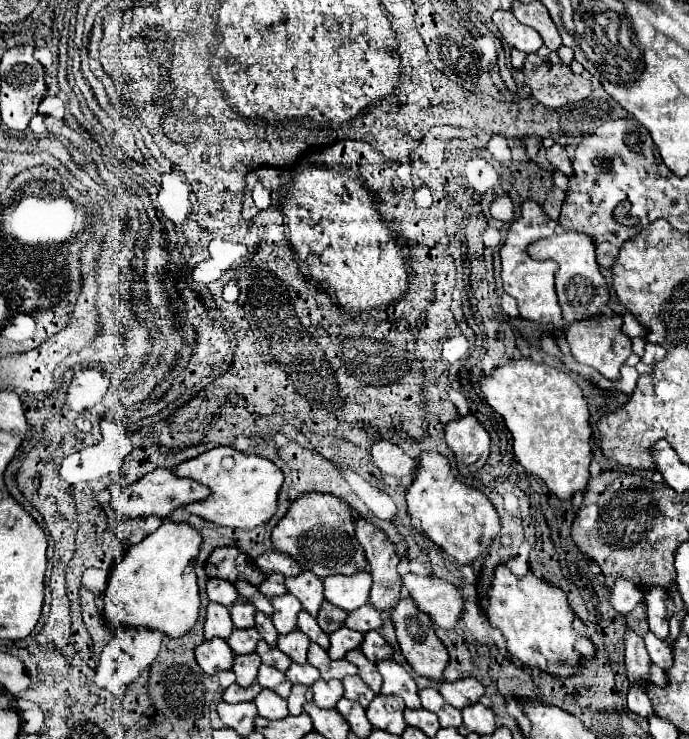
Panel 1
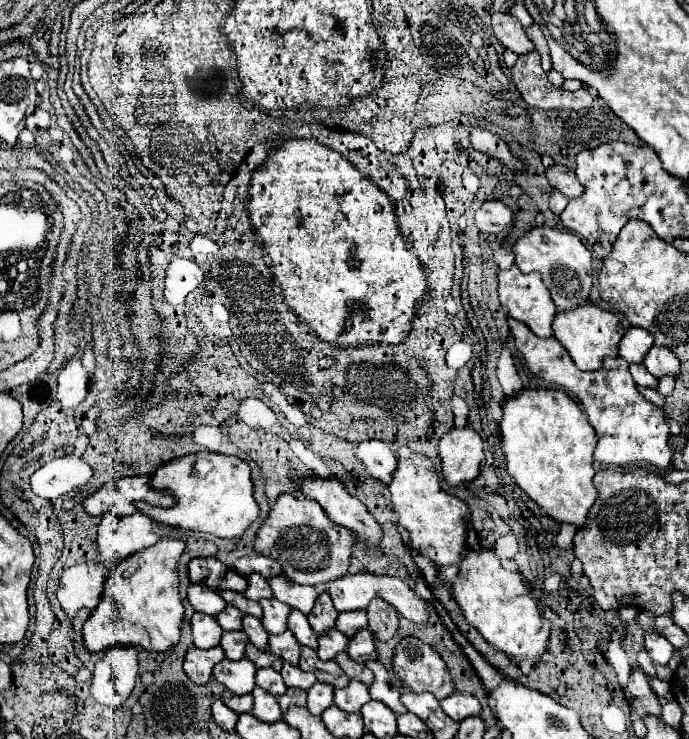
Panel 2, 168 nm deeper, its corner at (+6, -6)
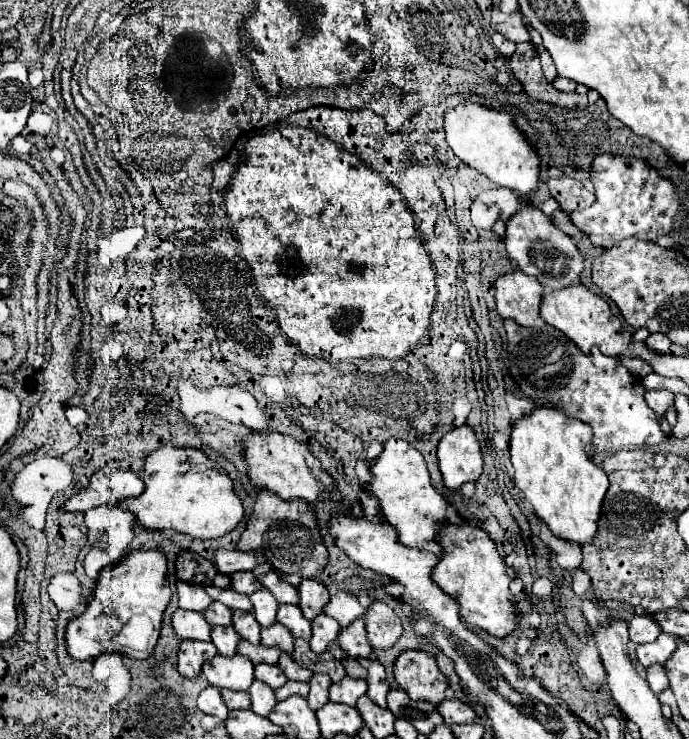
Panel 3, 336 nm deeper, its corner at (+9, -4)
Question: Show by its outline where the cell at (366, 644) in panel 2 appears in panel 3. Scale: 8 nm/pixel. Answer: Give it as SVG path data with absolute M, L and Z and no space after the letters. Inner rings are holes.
M358 618L356 622L352 622L352 626L346 626L340 630L338 636L338 644L340 648L354 658L362 658L362 656L370 656L372 646L366 638L366 630L364 630L364 620Z

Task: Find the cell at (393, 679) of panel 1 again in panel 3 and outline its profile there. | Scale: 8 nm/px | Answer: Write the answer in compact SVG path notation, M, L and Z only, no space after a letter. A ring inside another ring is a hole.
M360 658L358 660L366 670L368 670L368 696L372 698L372 702L376 702L382 708L388 708L386 702L386 694L390 690L388 680L386 680L386 670L378 660L370 660L370 658Z

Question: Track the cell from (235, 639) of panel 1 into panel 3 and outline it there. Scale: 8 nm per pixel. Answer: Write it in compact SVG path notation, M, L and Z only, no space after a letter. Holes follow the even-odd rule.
M214 626L212 628L212 642L218 648L220 656L232 658L236 654L238 640L240 640L240 636L232 626Z

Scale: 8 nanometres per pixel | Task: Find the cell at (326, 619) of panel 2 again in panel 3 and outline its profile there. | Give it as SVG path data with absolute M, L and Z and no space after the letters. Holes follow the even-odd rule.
M304 580L298 586L300 590L300 608L308 620L314 620L318 614L324 612L326 604L330 602L328 588L318 580Z

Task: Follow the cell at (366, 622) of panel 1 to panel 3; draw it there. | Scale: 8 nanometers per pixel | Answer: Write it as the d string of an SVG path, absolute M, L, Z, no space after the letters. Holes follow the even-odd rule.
M340 592L336 596L330 598L330 604L324 610L330 618L334 618L342 628L346 628L350 622L354 622L356 618L364 616L364 606L358 602L358 598L354 594L348 592Z

